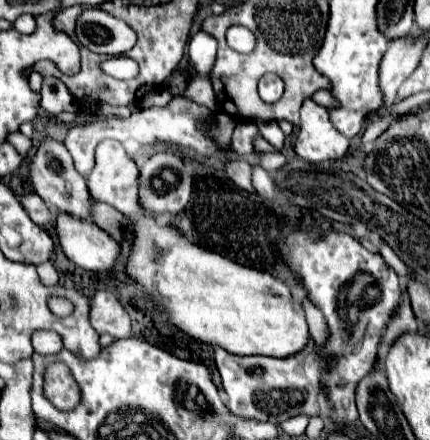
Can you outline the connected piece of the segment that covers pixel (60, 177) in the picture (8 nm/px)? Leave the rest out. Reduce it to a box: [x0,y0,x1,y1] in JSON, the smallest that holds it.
[29,137,93,219]

